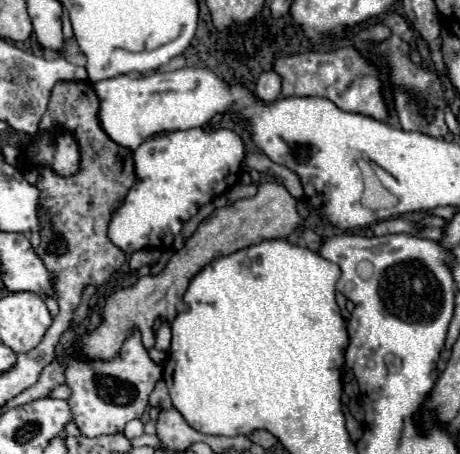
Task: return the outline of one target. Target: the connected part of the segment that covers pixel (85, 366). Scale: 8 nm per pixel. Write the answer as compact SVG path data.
M134 329L120 347L120 353L110 361L82 357L76 349L70 349L70 353L72 357L66 359L64 369L64 385L70 387L68 405L72 409L72 417L86 437L122 433L128 421L142 417L148 405L148 395L156 381L162 379L162 367L148 357L148 351L140 341L140 331Z

